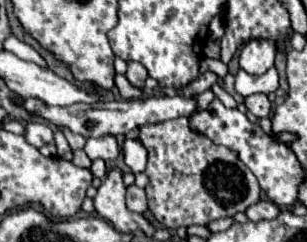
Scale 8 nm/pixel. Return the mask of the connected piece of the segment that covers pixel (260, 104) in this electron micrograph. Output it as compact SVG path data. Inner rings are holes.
M250 95L250 97L244 99L244 103L246 103L248 111L254 113L256 117L268 117L270 115L272 105L270 105L270 101L268 101L266 95Z

